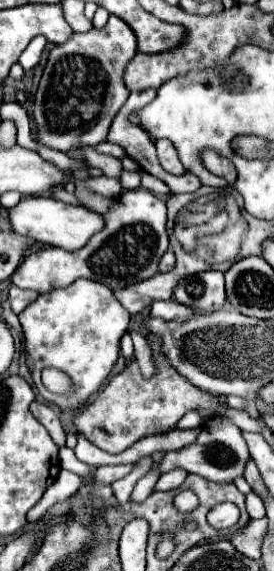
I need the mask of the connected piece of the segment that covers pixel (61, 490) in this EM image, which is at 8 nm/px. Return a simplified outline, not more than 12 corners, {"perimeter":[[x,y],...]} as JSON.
{"perimeter":[[61,471],[41,501],[27,513],[39,521],[53,505],[79,489],[79,475]]}

